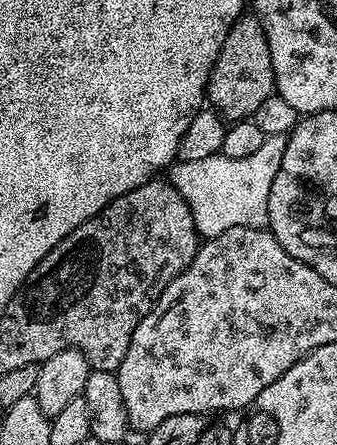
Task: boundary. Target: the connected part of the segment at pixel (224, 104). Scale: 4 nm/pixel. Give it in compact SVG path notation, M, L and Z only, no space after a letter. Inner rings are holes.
M257 17L239 18L238 23L228 32L218 59L214 61L210 79L206 82L206 93L209 105L219 111L227 123L249 119L256 108L260 108L260 104L275 93L272 56Z

